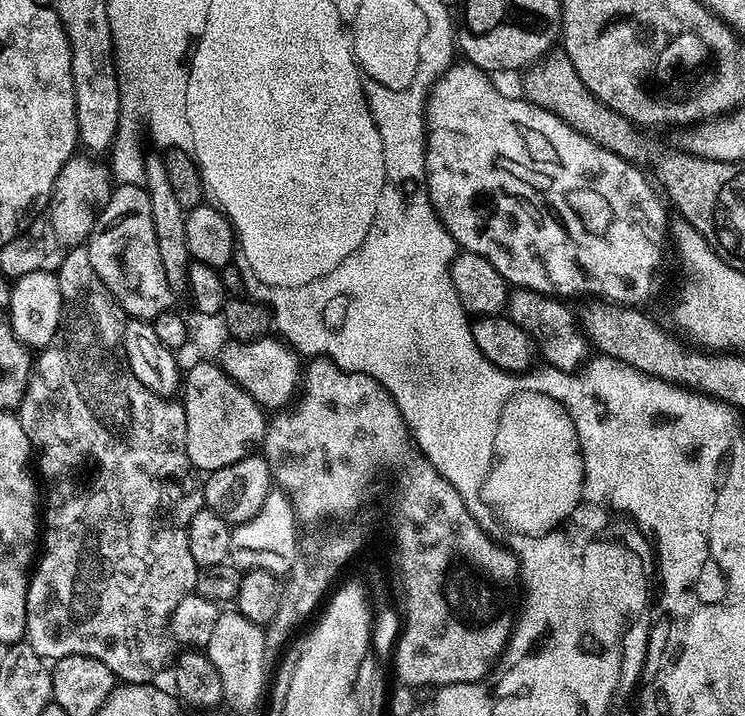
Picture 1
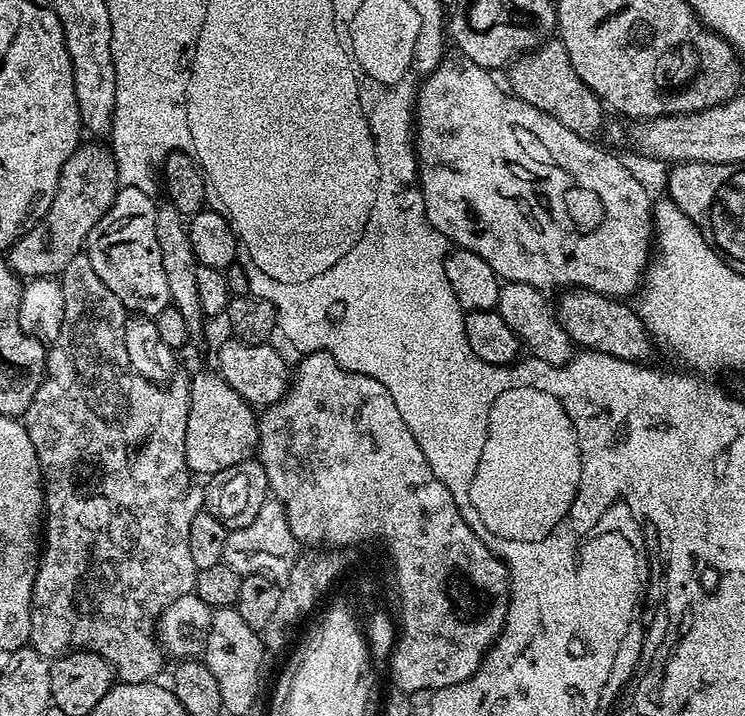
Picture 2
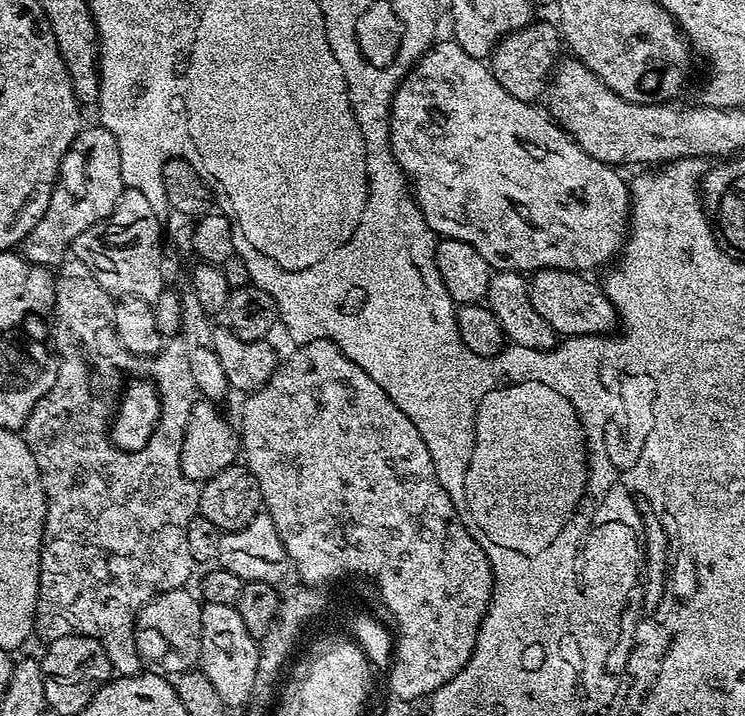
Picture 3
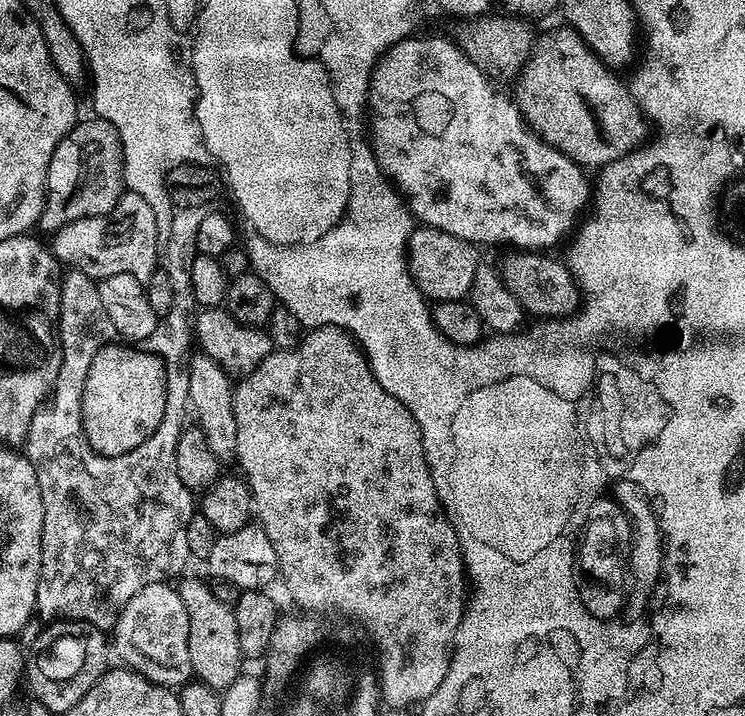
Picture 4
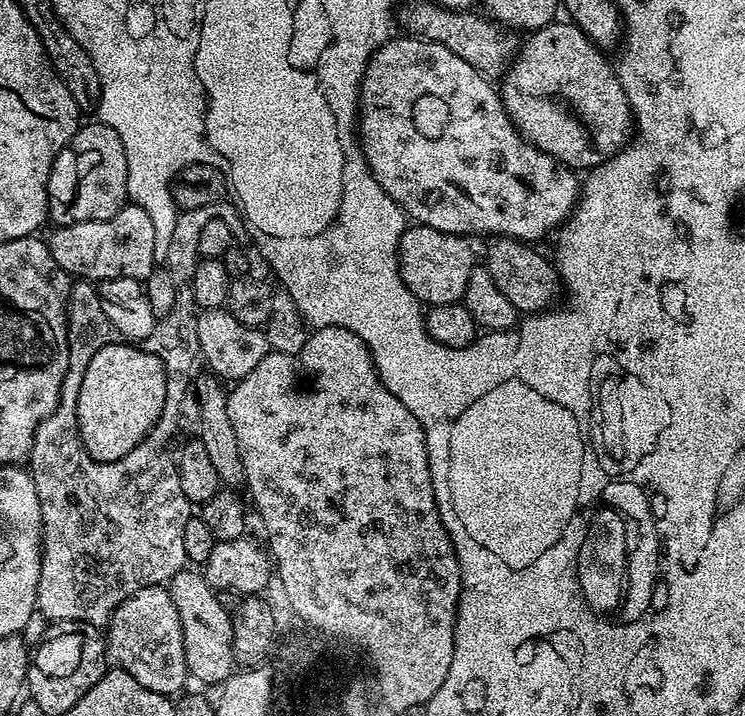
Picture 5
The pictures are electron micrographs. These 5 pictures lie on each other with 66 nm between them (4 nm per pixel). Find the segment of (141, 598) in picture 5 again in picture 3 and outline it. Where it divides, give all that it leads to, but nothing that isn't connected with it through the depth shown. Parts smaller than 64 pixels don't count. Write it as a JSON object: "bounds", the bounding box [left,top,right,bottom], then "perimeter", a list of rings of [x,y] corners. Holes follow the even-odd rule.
{"bounds":[134,588,201,674],"perimeter":[[[184,588],[161,592],[136,615],[134,643],[136,651],[161,673],[175,674],[197,667],[200,663],[201,601]]]}

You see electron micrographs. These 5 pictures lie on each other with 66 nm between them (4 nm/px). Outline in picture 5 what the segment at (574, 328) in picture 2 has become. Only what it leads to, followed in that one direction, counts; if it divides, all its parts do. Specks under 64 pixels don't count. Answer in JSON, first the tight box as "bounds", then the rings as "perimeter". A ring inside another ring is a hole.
{"bounds":[486,236,562,313],"perimeter":[[[501,236],[493,244],[496,245],[488,252],[486,267],[498,290],[510,298],[517,313],[543,312],[557,303],[556,295],[561,295],[562,281],[555,263],[549,257],[547,260],[542,253],[535,252],[531,243],[514,240],[510,236]]]}

